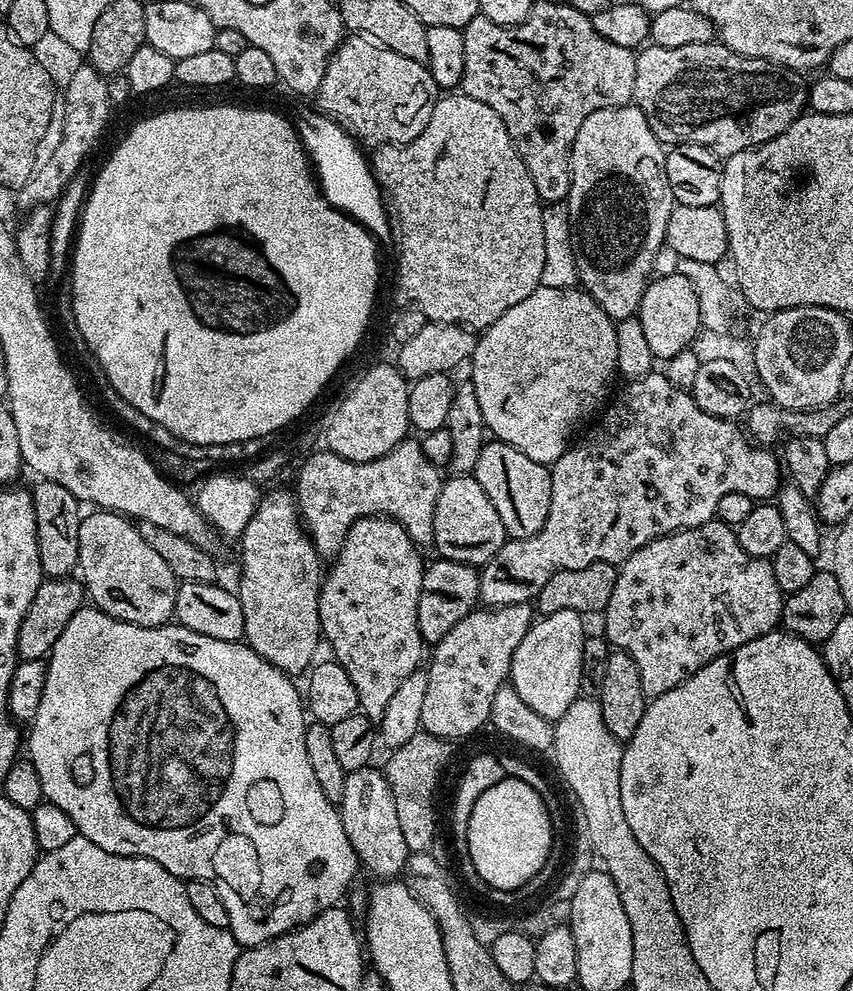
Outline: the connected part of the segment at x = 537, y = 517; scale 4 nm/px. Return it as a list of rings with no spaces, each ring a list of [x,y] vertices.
[[[492,438],[482,446],[482,454],[478,454],[474,475],[485,490],[486,497],[494,504],[495,510],[498,510],[511,539],[530,538],[538,534],[538,530],[542,530],[546,514],[550,514],[552,473],[549,465],[534,462],[534,458],[526,458],[522,450],[514,450],[514,446]]]

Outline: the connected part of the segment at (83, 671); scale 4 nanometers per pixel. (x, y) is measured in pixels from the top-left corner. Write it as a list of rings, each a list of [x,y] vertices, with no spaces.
[[[82,606],[74,618],[66,622],[66,630],[62,630],[58,642],[54,642],[46,663],[46,690],[42,690],[38,714],[34,714],[30,721],[29,728],[32,729],[26,732],[26,756],[34,770],[38,770],[45,801],[66,810],[79,835],[94,842],[94,846],[102,846],[102,850],[110,850],[110,854],[149,856],[158,862],[158,866],[170,870],[170,874],[185,882],[211,880],[222,902],[226,902],[227,929],[244,948],[253,948],[270,938],[286,934],[291,928],[310,922],[325,908],[343,901],[340,899],[344,891],[346,896],[353,887],[358,861],[354,846],[350,846],[346,838],[346,830],[340,826],[339,811],[320,808],[322,792],[312,792],[312,784],[248,784],[248,736],[296,736],[296,707],[302,703],[302,692],[296,689],[297,681],[291,675],[260,657],[244,642],[206,638],[179,626],[134,626],[115,620],[95,606]]]

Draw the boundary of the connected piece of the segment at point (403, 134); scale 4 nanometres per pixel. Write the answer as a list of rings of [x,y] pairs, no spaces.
[[[355,34],[345,35],[340,41],[340,47],[328,59],[326,74],[322,78],[320,88],[314,93],[315,107],[321,113],[346,126],[357,141],[372,144],[371,146],[408,144],[414,138],[418,138],[418,134],[426,130],[430,114],[434,114],[437,99],[438,89],[427,63],[414,58],[402,58],[402,54],[390,50],[385,44],[378,44],[366,36]]]

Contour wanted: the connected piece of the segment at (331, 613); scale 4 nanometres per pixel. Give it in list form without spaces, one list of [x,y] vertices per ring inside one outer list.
[[[364,516],[350,526],[343,546],[329,563],[333,564],[327,565],[320,587],[318,614],[321,633],[327,638],[329,636],[331,655],[344,667],[346,674],[350,674],[350,682],[354,682],[354,690],[358,690],[359,711],[373,722],[380,721],[382,714],[386,714],[386,706],[390,698],[394,698],[398,686],[418,671],[426,656],[426,645],[418,630],[418,602],[426,567],[426,560],[420,557],[420,552],[398,521],[389,520],[387,516]]]

